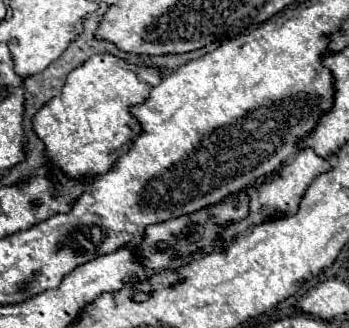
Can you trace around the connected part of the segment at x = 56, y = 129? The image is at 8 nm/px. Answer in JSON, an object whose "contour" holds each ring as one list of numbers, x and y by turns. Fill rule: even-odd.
{"contour":[[95,54,83,66,75,68,67,76,61,94,55,96,49,104,45,104,33,118,35,134,45,142,47,156,55,162,55,168,71,178,109,172,113,168,113,162,117,162,117,158,125,154,129,146,133,146,133,138,141,134,141,124,137,122,137,118,133,118,131,108,135,104,145,102,145,98,149,98,149,88,157,86,161,78,163,68,159,66,143,68,139,64,129,64,125,58,119,58,115,54]]}

